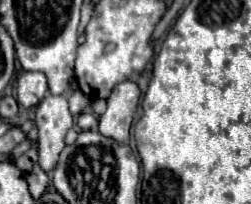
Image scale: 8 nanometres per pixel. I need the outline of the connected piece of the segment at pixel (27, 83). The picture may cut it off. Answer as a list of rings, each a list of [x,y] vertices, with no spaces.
[[[21,73],[17,79],[17,99],[25,107],[37,105],[47,95],[47,77],[43,73]]]

